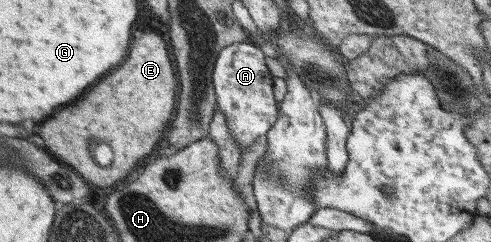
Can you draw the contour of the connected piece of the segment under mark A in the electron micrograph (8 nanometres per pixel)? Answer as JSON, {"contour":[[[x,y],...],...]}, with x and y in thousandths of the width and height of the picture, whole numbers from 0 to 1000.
{"contour":[[[519,169],[477,178],[452,207],[436,273],[436,355],[442,364],[446,455],[462,479],[468,550],[491,612],[513,603],[530,562],[542,566],[568,500],[560,331],[542,273],[542,236]]]}

